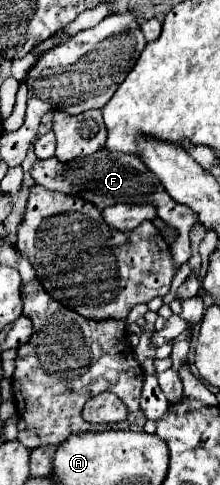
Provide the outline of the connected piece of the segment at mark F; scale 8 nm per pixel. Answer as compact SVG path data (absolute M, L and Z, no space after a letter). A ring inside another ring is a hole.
M104 147L104 149L96 151L94 155L74 159L74 161L68 161L68 163L62 163L56 157L50 157L50 159L44 159L44 161L38 159L32 165L32 177L38 185L42 185L50 191L80 197L80 199L96 205L98 209L104 209L108 205L116 205L116 203L152 205L156 209L158 217L164 219L166 223L174 225L180 231L180 235L188 235L190 225L198 221L198 213L194 213L188 205L176 203L166 193L166 189L162 187L158 177L138 157L134 157L130 153L110 151L110 149Z

